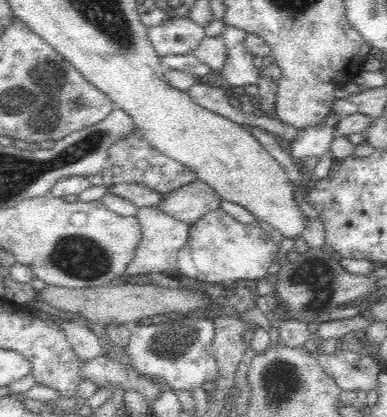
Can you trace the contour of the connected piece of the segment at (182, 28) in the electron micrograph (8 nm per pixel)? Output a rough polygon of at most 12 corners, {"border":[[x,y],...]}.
{"border":[[188,17],[149,27],[160,58],[193,54],[207,37]]}

